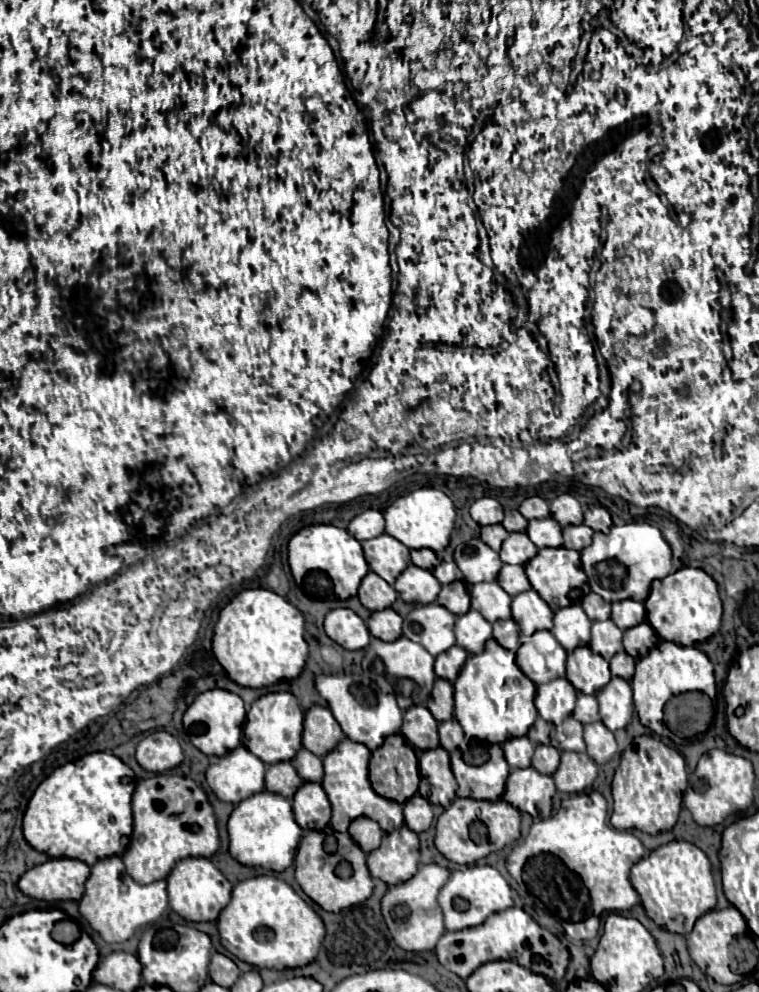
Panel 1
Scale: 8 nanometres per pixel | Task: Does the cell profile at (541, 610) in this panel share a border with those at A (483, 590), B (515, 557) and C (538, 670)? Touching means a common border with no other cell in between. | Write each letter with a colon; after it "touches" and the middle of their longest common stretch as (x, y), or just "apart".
A: touches (510, 608)
B: apart
C: touches (535, 631)

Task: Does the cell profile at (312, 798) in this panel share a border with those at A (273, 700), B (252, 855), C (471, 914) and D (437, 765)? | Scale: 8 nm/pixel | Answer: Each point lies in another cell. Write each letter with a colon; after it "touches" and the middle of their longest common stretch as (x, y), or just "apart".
A: apart
B: touches (294, 817)
C: apart
D: apart

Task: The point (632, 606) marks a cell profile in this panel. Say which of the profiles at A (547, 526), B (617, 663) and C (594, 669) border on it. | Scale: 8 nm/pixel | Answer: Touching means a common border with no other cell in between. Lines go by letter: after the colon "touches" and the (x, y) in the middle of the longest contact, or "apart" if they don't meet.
A: apart
B: apart
C: apart

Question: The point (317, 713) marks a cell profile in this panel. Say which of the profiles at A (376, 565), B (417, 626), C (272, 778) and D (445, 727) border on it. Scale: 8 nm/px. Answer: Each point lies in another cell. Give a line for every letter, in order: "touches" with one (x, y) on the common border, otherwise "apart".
A: apart
B: apart
C: apart
D: apart

